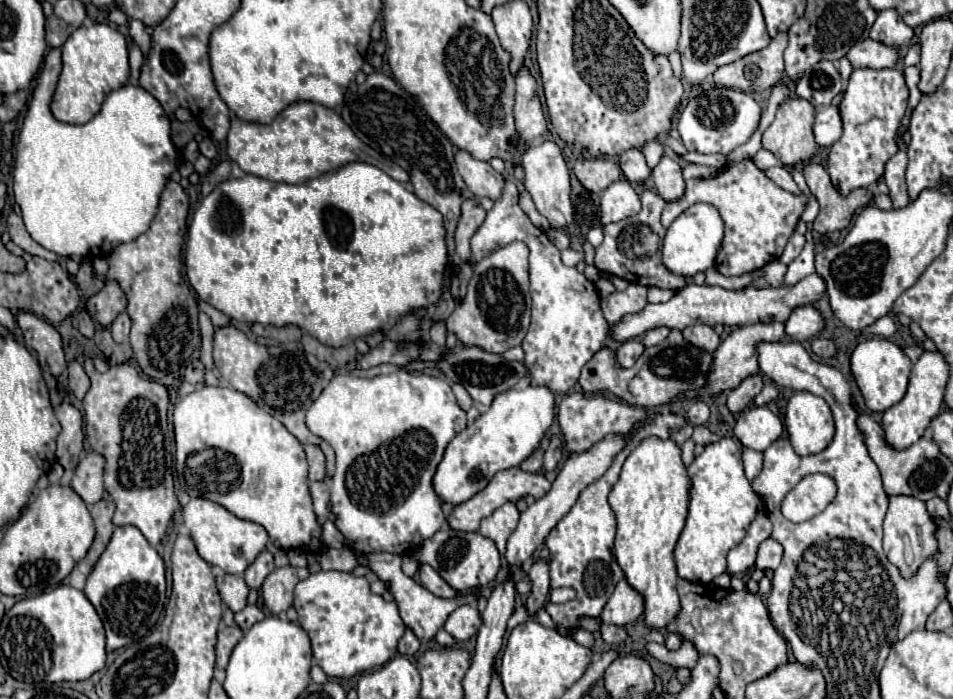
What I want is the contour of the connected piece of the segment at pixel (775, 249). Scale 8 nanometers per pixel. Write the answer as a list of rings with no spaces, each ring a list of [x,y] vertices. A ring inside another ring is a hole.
[[[751,158],[727,164],[711,178],[687,180],[687,192],[683,200],[665,206],[661,216],[663,226],[669,228],[673,220],[695,202],[715,206],[725,222],[725,238],[715,264],[717,272],[723,276],[749,274],[763,268],[771,260],[777,260],[783,254],[805,208],[805,196],[793,196],[779,188],[771,178],[765,176],[765,172],[753,164]]]

